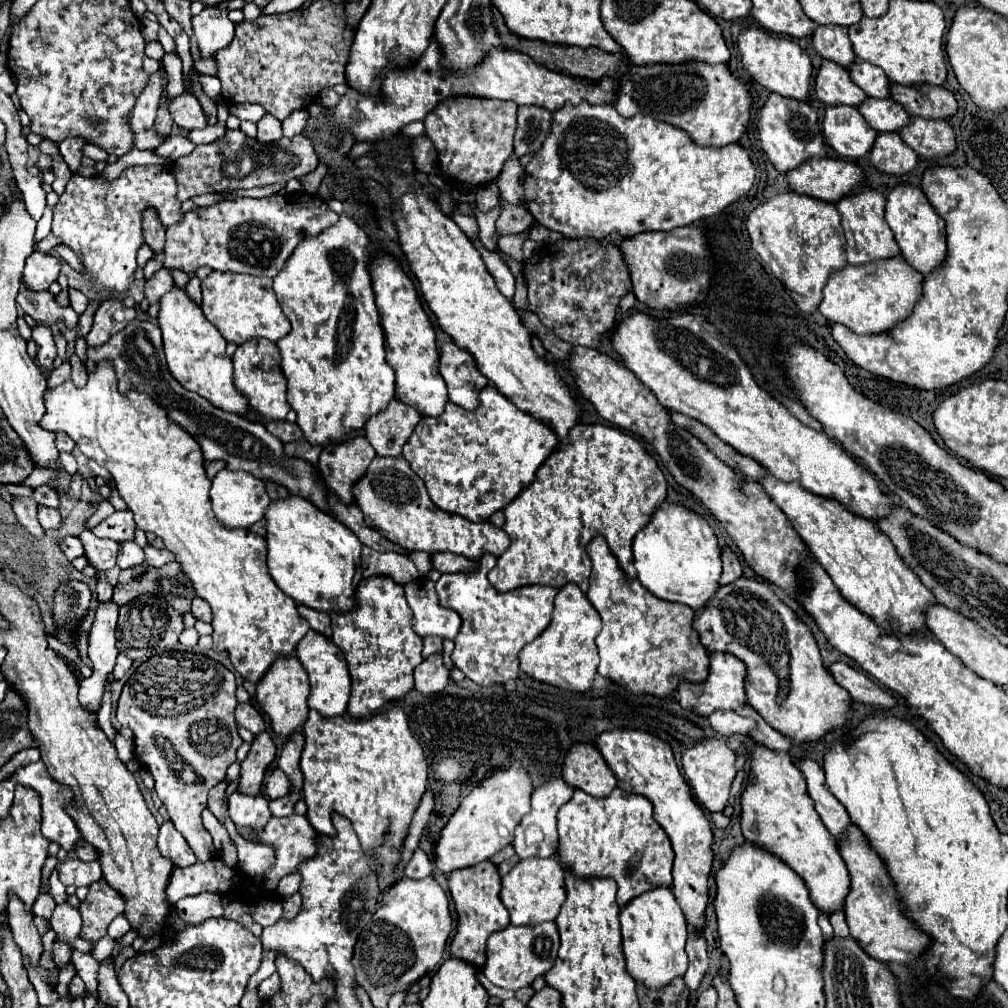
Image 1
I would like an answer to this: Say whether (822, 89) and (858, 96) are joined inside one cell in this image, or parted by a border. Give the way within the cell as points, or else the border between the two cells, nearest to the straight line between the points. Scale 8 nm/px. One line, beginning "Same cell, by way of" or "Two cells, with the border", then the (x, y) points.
Same cell, by way of (840, 97)

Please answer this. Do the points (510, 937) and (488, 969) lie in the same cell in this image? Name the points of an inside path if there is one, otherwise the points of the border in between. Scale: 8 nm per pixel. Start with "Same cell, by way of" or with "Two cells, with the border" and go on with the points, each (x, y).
Same cell, by way of (504, 958)

